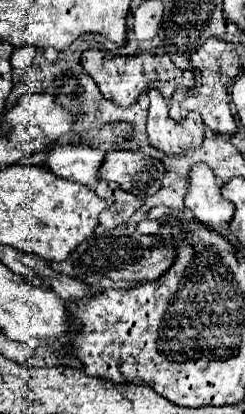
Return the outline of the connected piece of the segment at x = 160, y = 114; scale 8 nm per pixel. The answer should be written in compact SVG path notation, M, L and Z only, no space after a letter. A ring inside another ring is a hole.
M149 89L147 95L151 99L147 135L149 135L149 143L155 149L163 153L179 153L187 147L201 145L205 125L199 113L189 111L187 117L175 121L169 117L167 101L159 93L159 89Z

